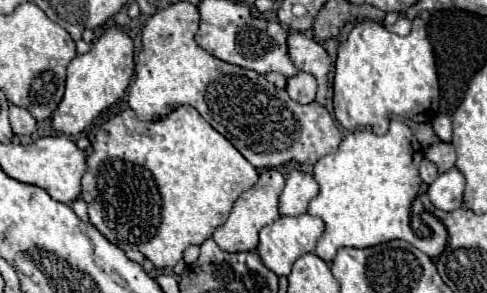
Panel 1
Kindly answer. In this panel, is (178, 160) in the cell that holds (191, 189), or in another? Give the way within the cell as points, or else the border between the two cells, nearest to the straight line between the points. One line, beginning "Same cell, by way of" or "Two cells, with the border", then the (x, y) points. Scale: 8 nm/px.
Same cell, by way of (189, 182)

